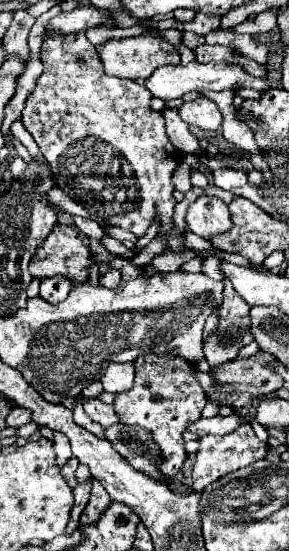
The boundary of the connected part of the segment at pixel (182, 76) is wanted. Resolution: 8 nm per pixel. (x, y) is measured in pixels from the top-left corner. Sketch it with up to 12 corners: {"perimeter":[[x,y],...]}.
{"perimeter":[[238,62],[160,66],[146,88],[162,100],[196,90],[254,88],[270,78],[250,76]]}

